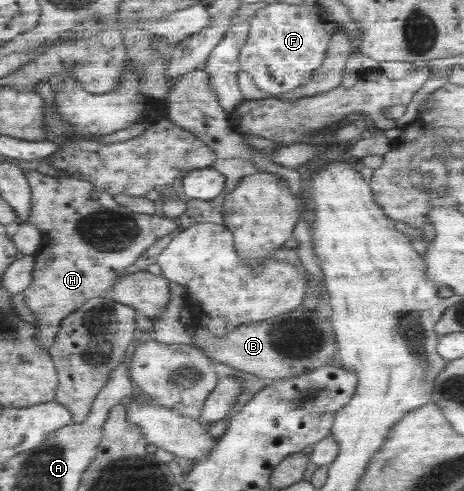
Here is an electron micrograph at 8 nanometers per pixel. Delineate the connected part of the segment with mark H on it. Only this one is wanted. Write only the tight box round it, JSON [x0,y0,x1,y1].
[22,171,176,351]

